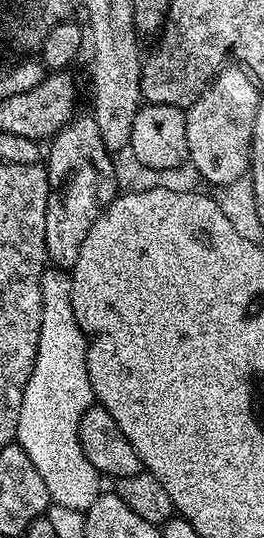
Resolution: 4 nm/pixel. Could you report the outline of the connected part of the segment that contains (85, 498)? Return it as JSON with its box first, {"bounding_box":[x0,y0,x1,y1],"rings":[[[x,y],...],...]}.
{"bounding_box":[16,268,103,512],"rings":[[[57,268],[43,269],[40,296],[42,297],[40,340],[34,367],[28,376],[28,384],[24,388],[24,400],[20,404],[16,442],[17,445],[24,448],[28,460],[32,460],[32,464],[36,467],[36,472],[40,472],[40,476],[44,480],[44,488],[48,488],[51,503],[60,508],[72,508],[85,512],[88,508],[92,508],[92,504],[103,489],[103,479],[98,470],[92,468],[92,464],[88,464],[88,456],[84,456],[78,439],[80,420],[86,409],[95,405],[96,402],[86,363],[86,334],[76,320],[76,312],[72,312],[69,273]]]}

